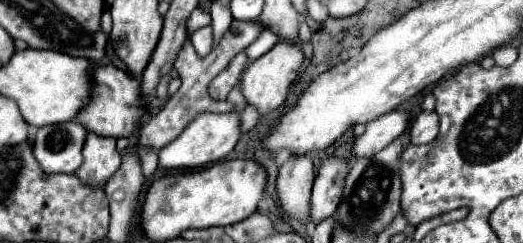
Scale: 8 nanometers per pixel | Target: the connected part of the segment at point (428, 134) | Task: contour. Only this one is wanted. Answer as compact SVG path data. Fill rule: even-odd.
M420 111L410 123L410 141L416 145L432 143L438 135L438 115L436 111Z

